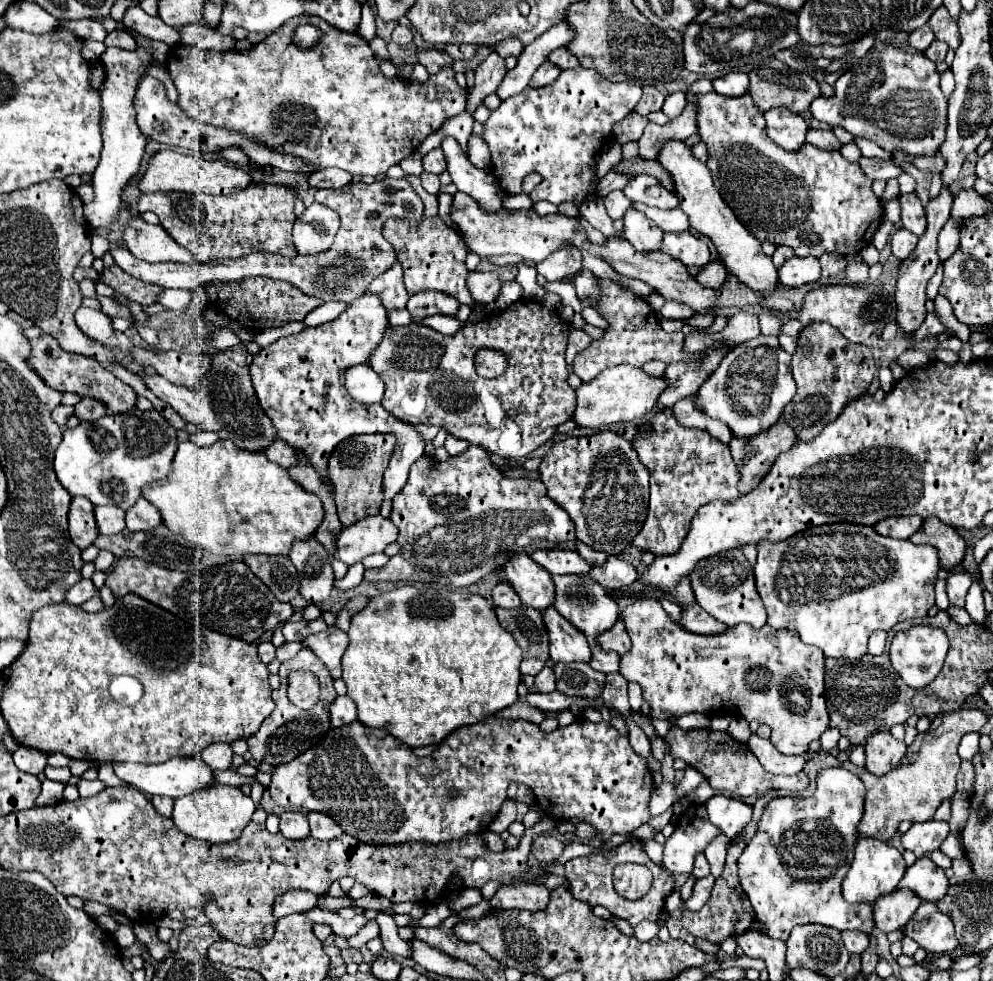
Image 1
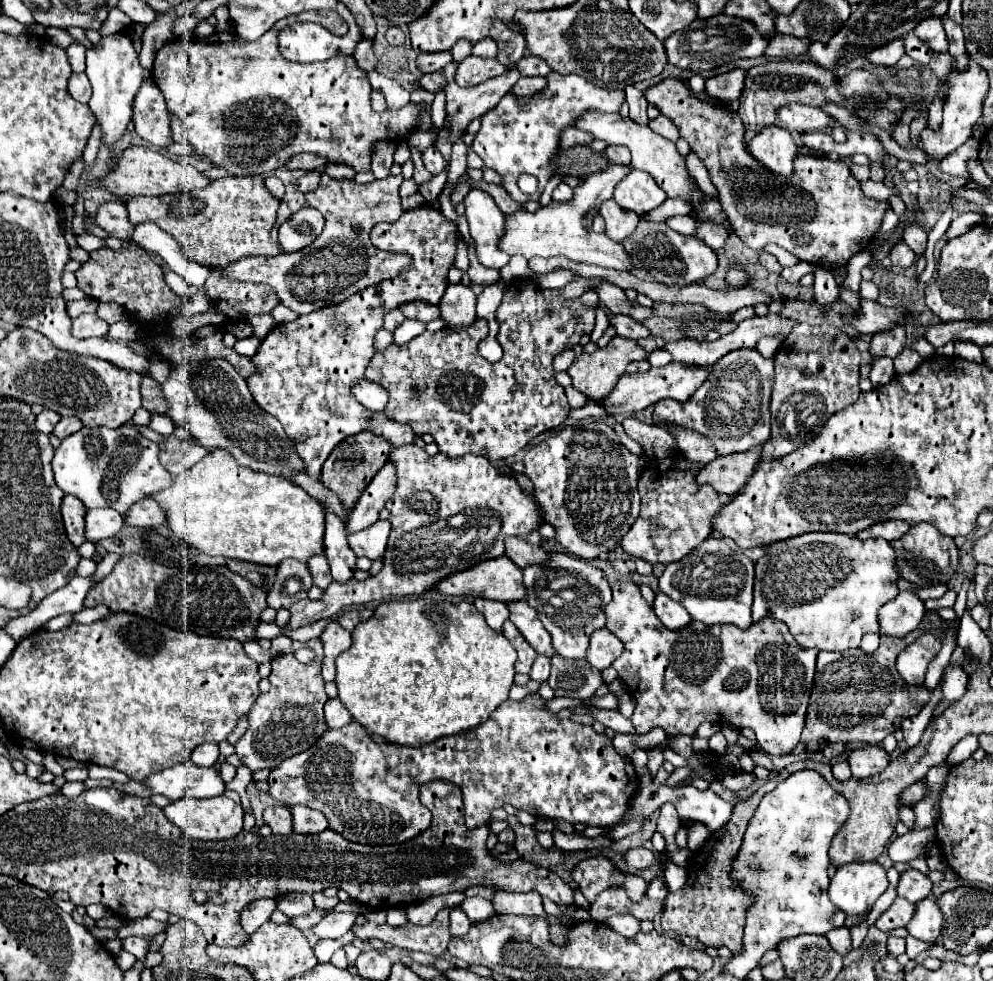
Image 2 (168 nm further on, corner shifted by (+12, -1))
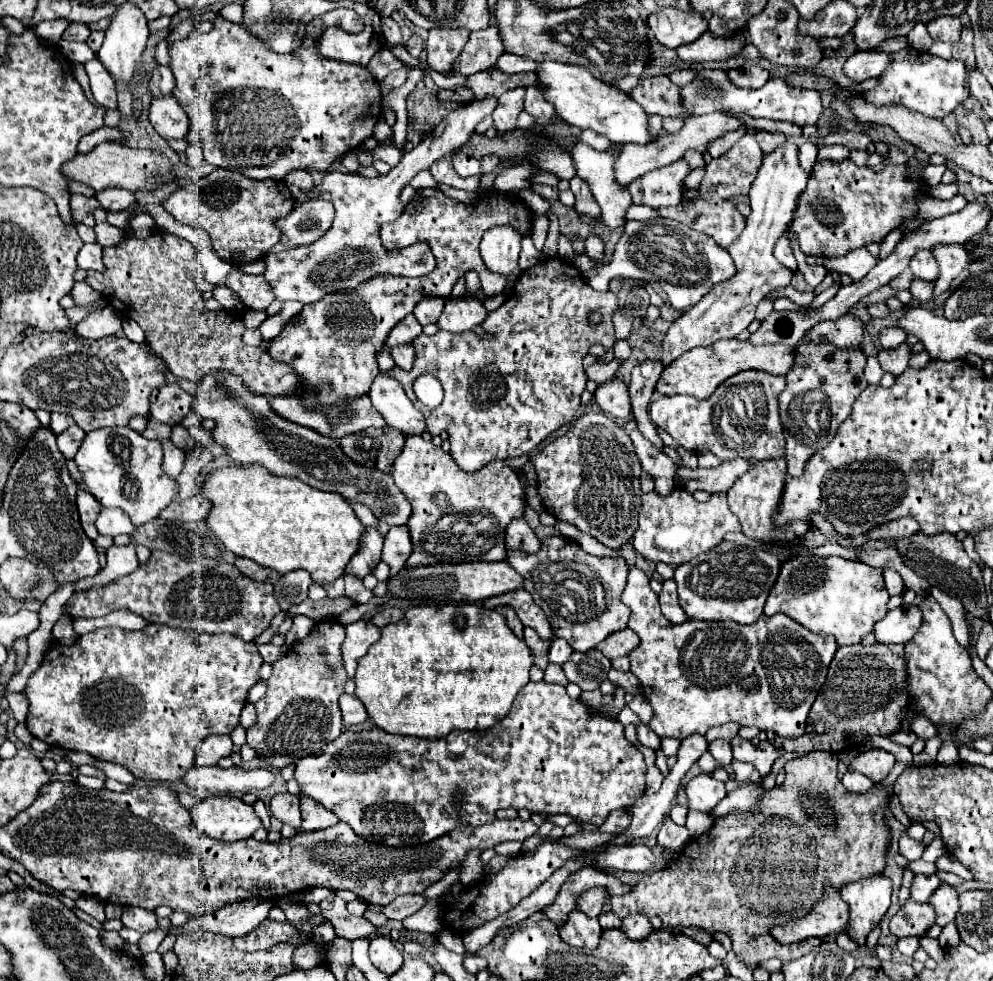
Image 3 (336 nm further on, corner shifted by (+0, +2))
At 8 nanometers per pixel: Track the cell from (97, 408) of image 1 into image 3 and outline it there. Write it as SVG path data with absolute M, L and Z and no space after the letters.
M73 424L73 426L69 426L65 432L61 432L57 436L57 446L59 446L59 450L63 452L65 458L73 458L75 452L77 452L77 448L81 446L83 438L85 438L83 428L79 428L77 424Z

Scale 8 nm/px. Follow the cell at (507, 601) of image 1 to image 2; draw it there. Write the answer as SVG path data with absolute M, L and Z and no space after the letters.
M475 599L475 607L479 609L479 613L485 615L487 625L491 629L495 629L497 633L501 633L503 623L509 619L509 611L507 605L501 601L489 601L489 599Z

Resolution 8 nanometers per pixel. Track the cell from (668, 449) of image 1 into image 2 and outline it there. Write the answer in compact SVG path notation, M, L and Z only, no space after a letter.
M675 453L659 463L649 463L639 479L641 513L621 539L625 553L643 559L651 565L681 561L687 553L699 547L713 527L713 517L719 511L719 493L713 487L695 485L695 475L701 467L687 463L683 455Z

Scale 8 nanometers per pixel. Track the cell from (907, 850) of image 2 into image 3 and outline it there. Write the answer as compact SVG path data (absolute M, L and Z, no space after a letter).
M907 834L899 838L899 854L903 854L907 860L919 860L923 850L925 850L925 844L909 838Z

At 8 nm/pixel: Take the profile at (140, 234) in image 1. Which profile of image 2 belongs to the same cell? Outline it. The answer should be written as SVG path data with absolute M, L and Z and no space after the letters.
M107 201L97 209L95 223L117 239L131 239L133 227L127 219L127 209L121 201Z

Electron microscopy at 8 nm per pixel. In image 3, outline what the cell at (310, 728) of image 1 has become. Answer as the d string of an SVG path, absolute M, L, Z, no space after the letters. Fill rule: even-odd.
M323 620L305 640L293 644L289 652L273 664L267 694L255 704L257 724L247 730L247 744L269 766L283 768L299 756L315 754L343 732L337 704L347 682L341 660L343 640L343 626L337 620ZM321 648L327 650L325 656L319 654Z

